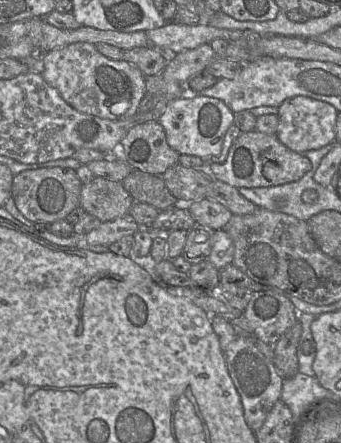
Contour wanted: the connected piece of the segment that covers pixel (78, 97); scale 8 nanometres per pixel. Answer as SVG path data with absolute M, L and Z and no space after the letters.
M77 42L77 43L69 44L64 47L51 50L45 54L41 54L40 56L41 56L41 67L37 71L42 75L42 77L47 82L47 84L55 88L60 94L60 96L65 100L65 102L75 110L81 113L97 116L102 119L109 119L112 121L125 120L138 113L140 102L143 99L143 97L146 95L146 77L142 73L142 71L136 66L134 66L133 64L125 60L109 59L103 54L101 54L100 52L98 52L94 44L91 44L88 42Z

